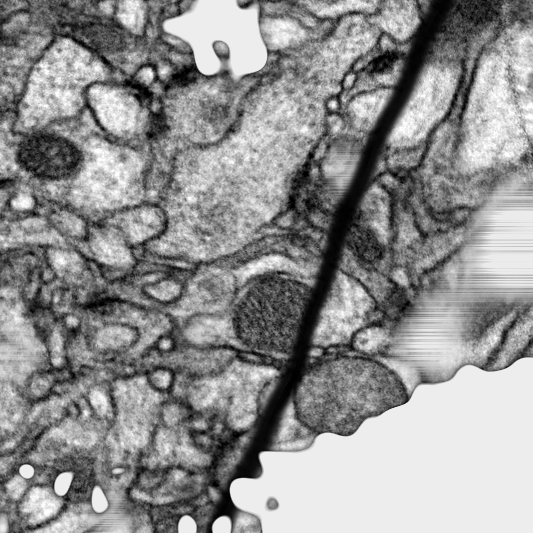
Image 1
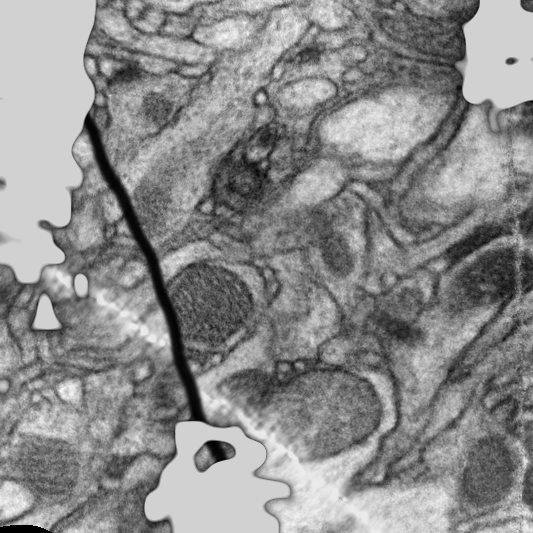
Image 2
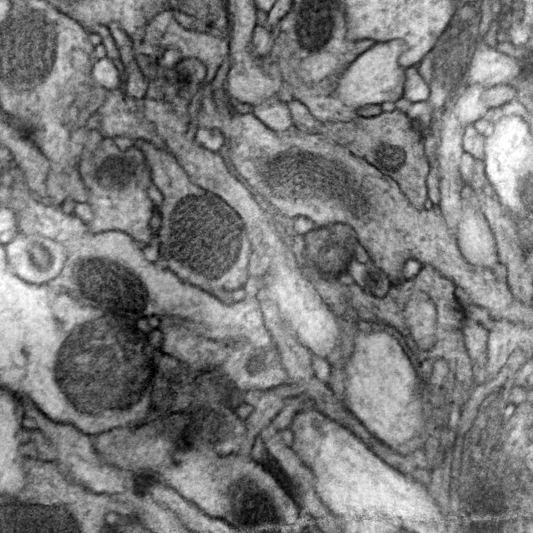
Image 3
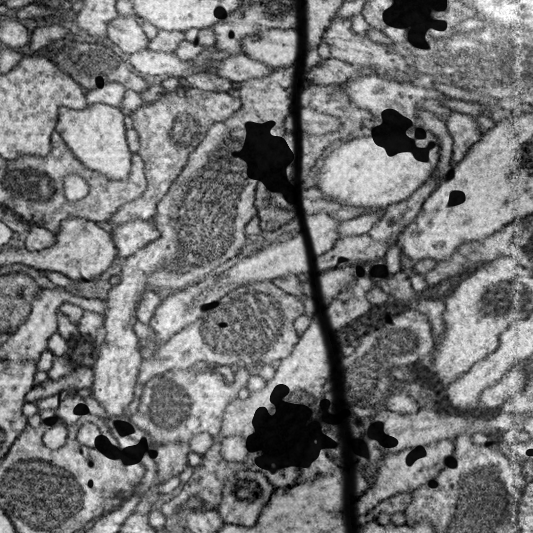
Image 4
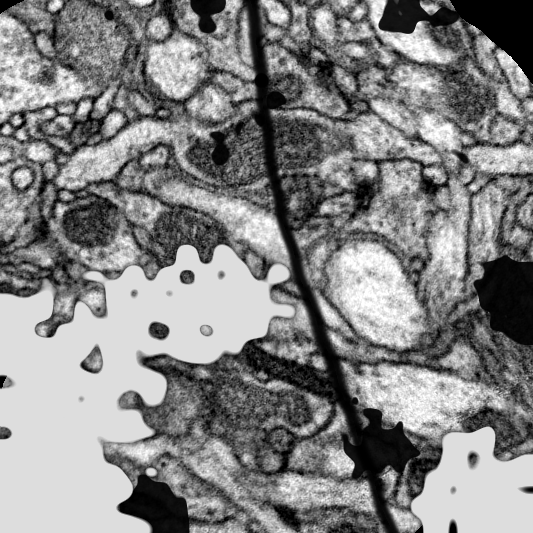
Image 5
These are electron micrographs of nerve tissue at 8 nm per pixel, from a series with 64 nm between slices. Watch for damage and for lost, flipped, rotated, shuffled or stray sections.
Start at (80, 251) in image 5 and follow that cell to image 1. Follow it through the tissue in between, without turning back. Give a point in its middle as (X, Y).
(235, 389)

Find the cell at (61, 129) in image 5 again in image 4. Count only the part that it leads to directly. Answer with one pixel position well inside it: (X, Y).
(62, 367)

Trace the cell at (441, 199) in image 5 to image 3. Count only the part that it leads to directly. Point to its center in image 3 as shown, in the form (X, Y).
(475, 335)

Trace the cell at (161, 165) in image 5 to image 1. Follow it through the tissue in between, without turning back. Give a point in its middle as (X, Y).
(170, 290)

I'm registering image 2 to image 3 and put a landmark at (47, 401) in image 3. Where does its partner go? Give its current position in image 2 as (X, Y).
(358, 459)

